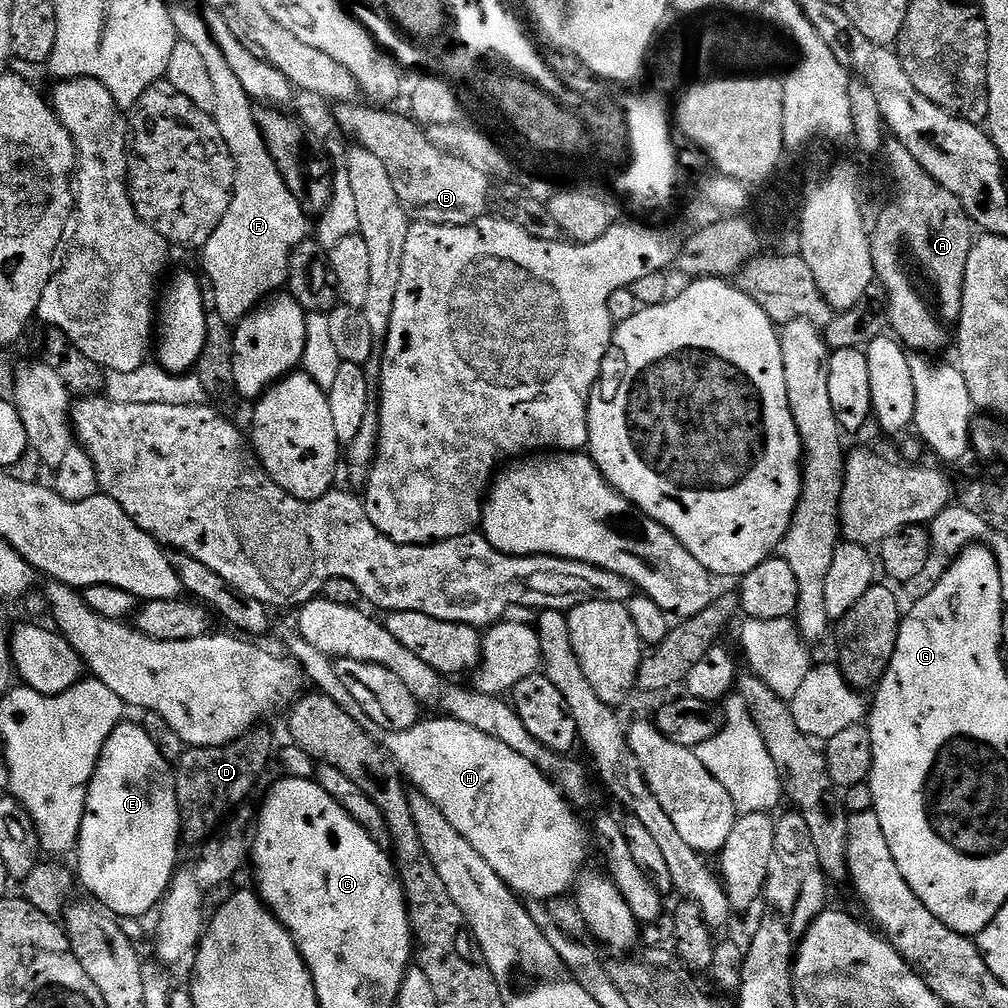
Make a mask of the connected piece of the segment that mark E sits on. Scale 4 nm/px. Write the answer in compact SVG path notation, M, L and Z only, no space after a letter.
M143 723L117 724L96 759L96 768L92 771L92 780L88 783L88 793L84 799L84 817L75 846L75 851L80 852L76 860L80 867L79 883L81 880L85 890L93 896L91 899L107 909L113 917L144 916L164 899L164 893L168 891L178 867L176 851L180 844L180 811L169 761L164 760L158 746L150 742L150 734L146 734Z

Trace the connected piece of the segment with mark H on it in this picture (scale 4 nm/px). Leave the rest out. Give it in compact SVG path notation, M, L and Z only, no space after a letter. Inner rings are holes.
M353 707L351 713L354 722L358 722L373 740L382 741L383 751L402 773L403 779L446 814L446 822L450 822L450 826L454 826L454 830L458 830L458 834L490 862L490 870L494 870L517 896L529 896L527 899L532 902L547 902L555 896L565 895L575 885L585 867L590 836L586 828L584 833L579 818L572 813L575 812L573 805L537 764L510 750L506 742L498 742L498 738L490 738L490 734L482 734L482 730L474 730L474 726L466 726L466 722L424 718L410 726L410 730L384 733L360 708Z

